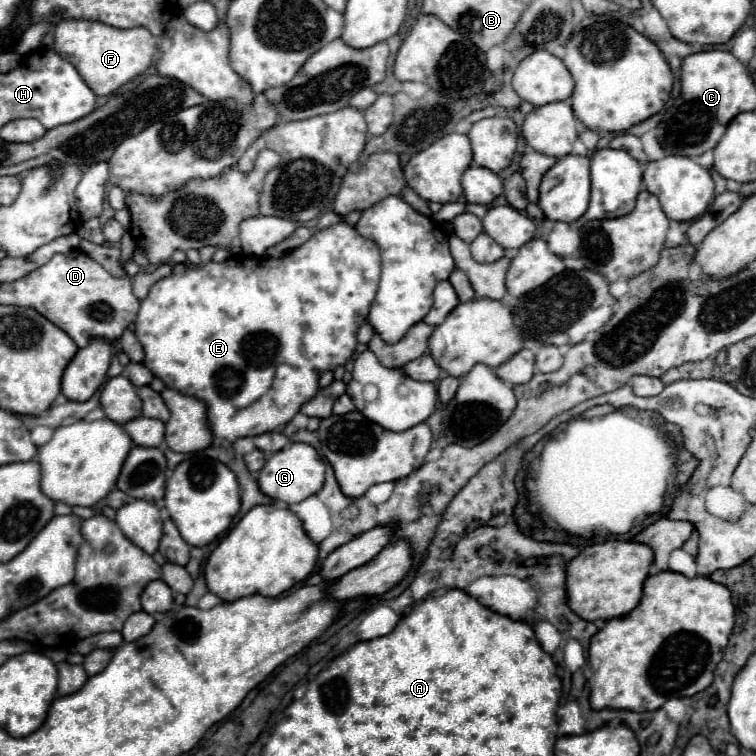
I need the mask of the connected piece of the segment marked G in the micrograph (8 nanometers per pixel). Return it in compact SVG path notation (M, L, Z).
M290 443L282 451L274 453L266 461L262 471L258 473L260 491L264 495L278 499L278 501L284 501L288 505L300 503L300 501L308 499L310 495L318 493L322 489L322 483L324 483L324 461L316 453L316 449L306 443Z

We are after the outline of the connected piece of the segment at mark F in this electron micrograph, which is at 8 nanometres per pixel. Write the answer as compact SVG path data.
M64 19L54 29L54 51L76 67L84 83L96 95L110 95L118 87L142 75L152 65L156 43L158 39L144 27L116 29L100 21L86 19Z

